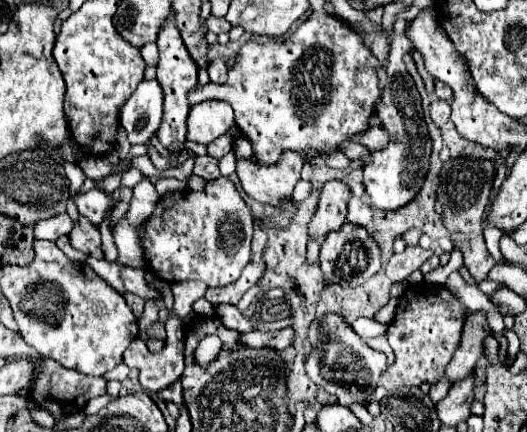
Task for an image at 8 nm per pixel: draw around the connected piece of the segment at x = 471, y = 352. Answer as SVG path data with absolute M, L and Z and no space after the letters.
M485 312L469 314L463 326L461 342L445 370L445 378L449 382L455 384L473 372L477 358L483 354L483 340L487 334L489 334L489 326L487 326Z

